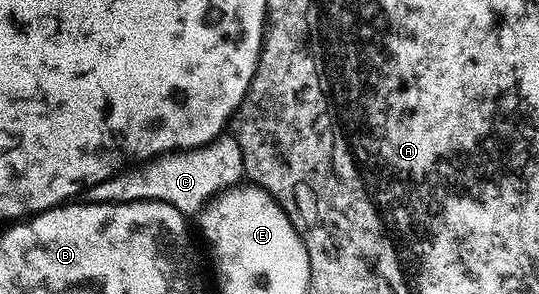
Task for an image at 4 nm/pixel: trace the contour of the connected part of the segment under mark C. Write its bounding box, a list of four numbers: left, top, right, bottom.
[85,133,243,217]

